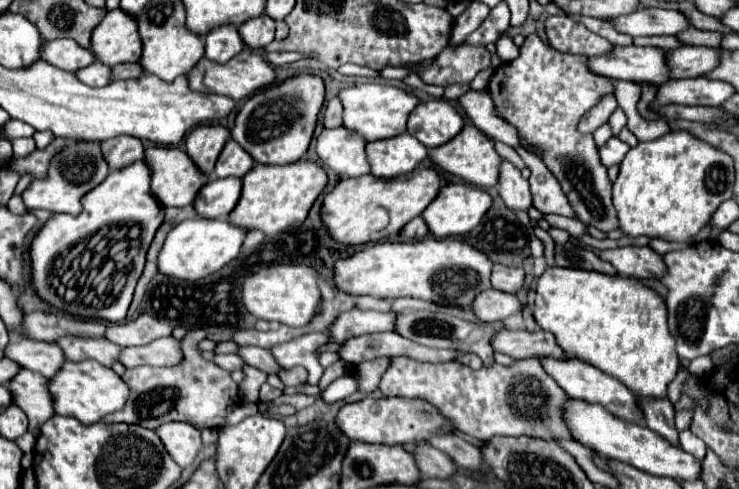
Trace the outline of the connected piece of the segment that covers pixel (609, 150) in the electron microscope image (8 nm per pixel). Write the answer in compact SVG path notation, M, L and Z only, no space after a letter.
M610 138L610 140L600 148L600 162L602 162L606 168L610 168L610 166L614 166L614 164L620 164L622 158L624 158L624 154L626 154L628 150L630 150L630 148L626 148L626 144L618 142L616 138Z

